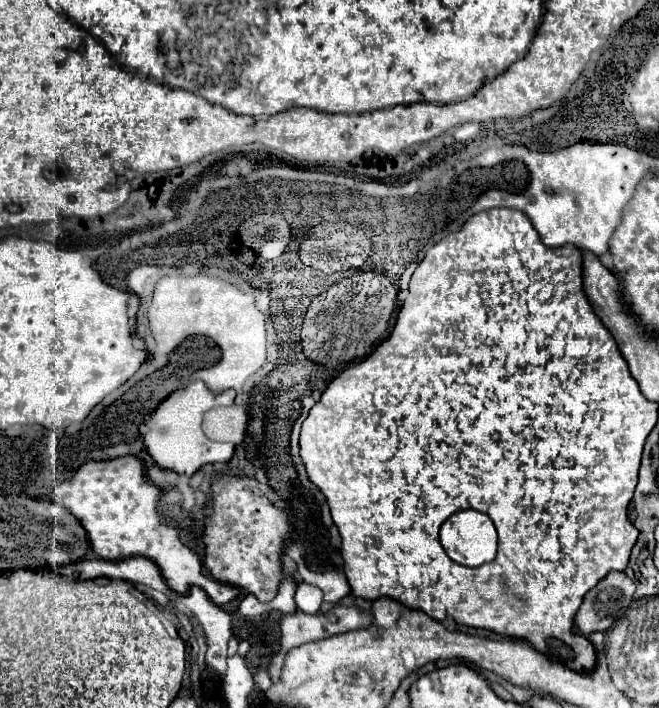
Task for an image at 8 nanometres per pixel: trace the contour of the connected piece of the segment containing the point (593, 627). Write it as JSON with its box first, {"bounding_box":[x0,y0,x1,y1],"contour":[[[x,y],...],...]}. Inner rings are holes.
{"bounding_box":[574,572,636,636],"contour":[[[608,572],[586,596],[576,612],[574,624],[588,636],[608,630],[630,606],[636,584],[624,572]]]}

